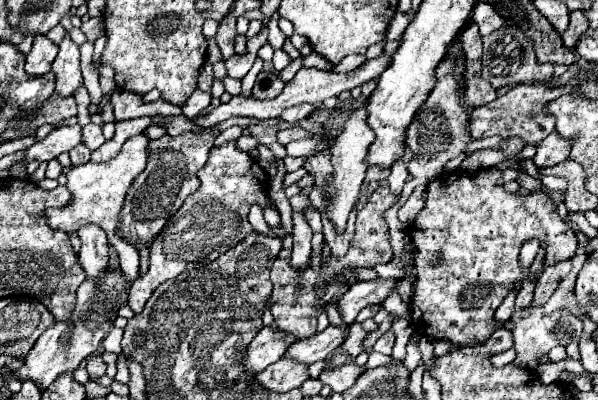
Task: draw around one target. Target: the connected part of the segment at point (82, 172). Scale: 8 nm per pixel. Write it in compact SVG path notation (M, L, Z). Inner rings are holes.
M138 134L134 138L128 138L122 146L122 150L108 162L96 164L96 162L88 162L82 166L72 168L66 178L68 178L68 190L72 192L74 200L72 204L64 206L64 208L50 208L46 210L48 216L48 226L54 230L64 230L64 232L76 232L80 226L86 224L98 224L106 230L108 234L108 242L114 246L116 254L118 254L118 262L120 268L124 272L126 280L134 280L138 276L138 266L140 266L140 258L138 258L138 250L134 246L130 246L128 242L118 238L118 216L126 198L128 188L132 186L134 178L144 172L146 168L146 160L148 160L148 142L150 138L146 134Z

